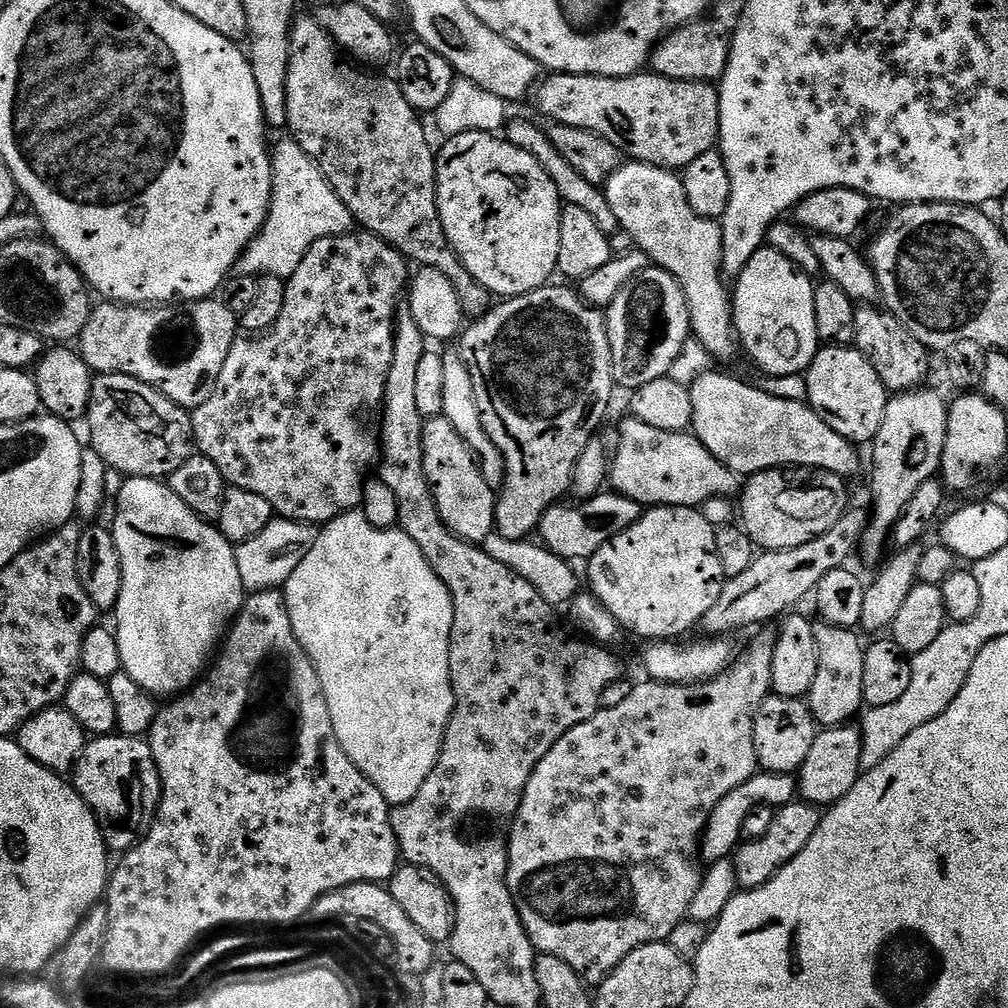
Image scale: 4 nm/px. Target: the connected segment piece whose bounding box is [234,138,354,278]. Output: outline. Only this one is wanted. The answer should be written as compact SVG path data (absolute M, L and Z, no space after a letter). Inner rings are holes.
M284 138L280 145L273 147L272 158L272 204L260 235L254 237L240 255L234 272L237 276L278 276L287 278L302 266L302 258L318 242L327 236L345 236L353 231L354 221L350 210L334 194L330 182L322 170L291 138Z

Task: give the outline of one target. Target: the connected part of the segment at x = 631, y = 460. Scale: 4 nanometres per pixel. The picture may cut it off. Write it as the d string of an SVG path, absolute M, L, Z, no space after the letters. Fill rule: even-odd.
M627 418L620 424L620 441L614 444L614 455L610 460L610 488L620 492L626 498L634 498L634 502L645 506L663 506L665 508L694 508L710 498L732 498L741 491L742 480L735 472L731 472L725 464L718 462L706 446L688 432L667 432L654 426L646 426L646 422L635 418Z

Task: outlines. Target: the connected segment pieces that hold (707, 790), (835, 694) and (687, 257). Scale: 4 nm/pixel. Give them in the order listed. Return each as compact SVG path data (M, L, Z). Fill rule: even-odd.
M761 627L755 633L757 636L749 642L748 649L741 656L739 653L724 671L710 680L701 680L698 684L664 684L661 680L648 678L645 679L645 684L633 683L630 694L618 702L618 706L601 708L594 714L594 718L562 734L550 754L538 762L534 774L530 774L520 809L511 821L512 833L506 836L508 889L522 918L522 926L532 939L537 953L562 958L562 962L569 964L585 981L599 982L619 966L626 954L638 946L667 941L674 928L689 919L690 902L694 902L694 894L698 894L702 879L698 849L702 844L704 827L708 825L708 819L712 817L718 802L722 802L722 798L726 798L734 786L742 786L742 782L749 780L758 771L754 750L754 722L762 702L772 692L776 633L775 627Z
M823 622L815 625L818 642L818 674L810 686L806 703L817 725L832 728L847 725L856 711L865 707L862 694L862 666L864 665L865 641L860 641L851 628L839 628Z
M639 162L621 163L620 169L603 184L602 191L606 202L610 202L610 210L614 210L617 225L629 236L635 247L641 248L648 255L655 267L666 270L682 286L684 297L688 303L688 313L692 323L691 335L716 360L732 360L738 356L736 339L736 323L732 320L732 292L724 283L726 277L722 260L722 230L719 223L710 218L702 218L694 214L694 206L686 200L683 179L673 169L662 168L658 164L642 164Z

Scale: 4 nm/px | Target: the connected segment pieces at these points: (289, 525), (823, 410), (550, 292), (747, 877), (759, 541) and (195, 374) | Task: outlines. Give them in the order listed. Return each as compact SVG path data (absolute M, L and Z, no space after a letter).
M273 518L262 530L246 542L235 545L238 575L242 577L245 593L270 592L279 589L298 570L298 562L310 554L316 541L317 529L311 524L299 524L296 520Z
M855 346L821 347L808 368L806 379L806 403L816 411L818 418L822 418L822 422L826 422L826 426L830 426L830 430L842 434L842 438L857 446L867 445L876 439L890 393L882 378L878 378L874 366L870 366L868 359Z
M545 286L534 290L533 292L527 292L521 296L510 296L499 301L500 304L497 306L489 307L488 311L484 313L483 316L473 319L471 323L463 329L462 335L458 340L458 351L461 358L466 362L466 366L470 370L470 378L474 378L474 394L478 398L478 410L482 414L482 426L486 430L486 434L494 442L494 446L498 446L498 450L504 456L504 487L499 489L498 499L496 501L496 530L495 535L501 536L502 538L510 538L511 540L527 540L533 535L540 527L540 520L546 514L546 510L550 510L553 504L559 504L565 499L564 495L567 497L569 495L572 486L572 475L574 474L574 466L578 462L578 458L582 458L582 454L586 450L586 446L590 441L594 439L597 435L596 432L600 428L600 423L604 420L604 415L608 412L608 407L612 404L612 388L617 387L616 379L612 373L612 355L610 354L610 338L608 337L608 322L605 313L599 308L593 308L592 305L585 302L582 299L579 291L572 286L564 286L568 288L552 288L553 286Z
M793 802L779 805L774 811L774 822L770 822L770 830L762 834L762 838L744 840L734 853L736 865L736 882L741 889L757 888L770 878L774 878L802 850L806 850L806 842L814 838L814 830L820 825L821 809L807 802Z
M771 468L768 472L757 472L756 475L747 477L742 491L738 496L738 516L742 527L747 532L752 543L757 549L777 552L790 550L794 546L802 546L830 530L848 511L848 488L845 477L835 476L821 468Z
M220 298L185 300L159 306L100 302L93 307L90 318L82 330L78 351L93 373L129 376L138 382L157 388L179 408L191 410L206 402L206 398L210 398L218 382L218 374L222 374L226 354L230 354L230 346L237 338L237 313L229 310Z

